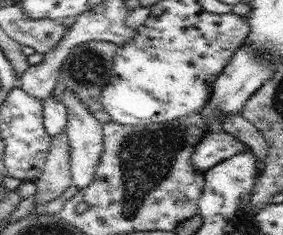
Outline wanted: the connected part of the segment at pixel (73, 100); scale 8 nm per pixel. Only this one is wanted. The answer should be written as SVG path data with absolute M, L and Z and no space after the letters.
M64 91L63 105L68 113L66 133L71 151L72 184L86 189L95 180L96 168L103 153L102 123L79 101L72 91Z

